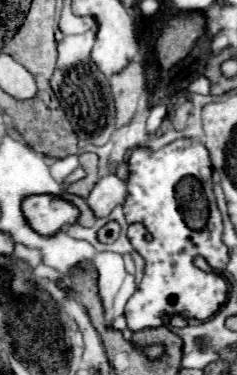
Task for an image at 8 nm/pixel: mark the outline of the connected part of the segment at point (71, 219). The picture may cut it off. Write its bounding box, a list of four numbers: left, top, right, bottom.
[24,196,78,234]

